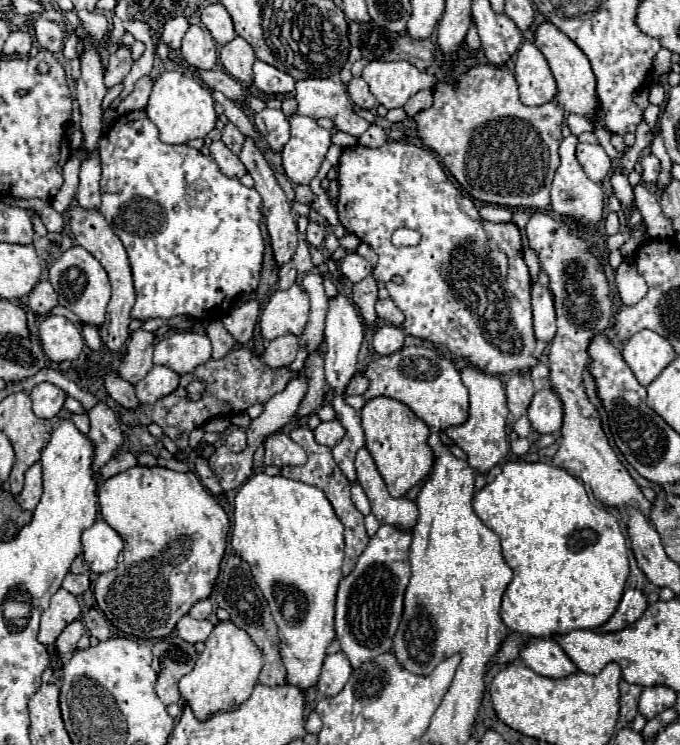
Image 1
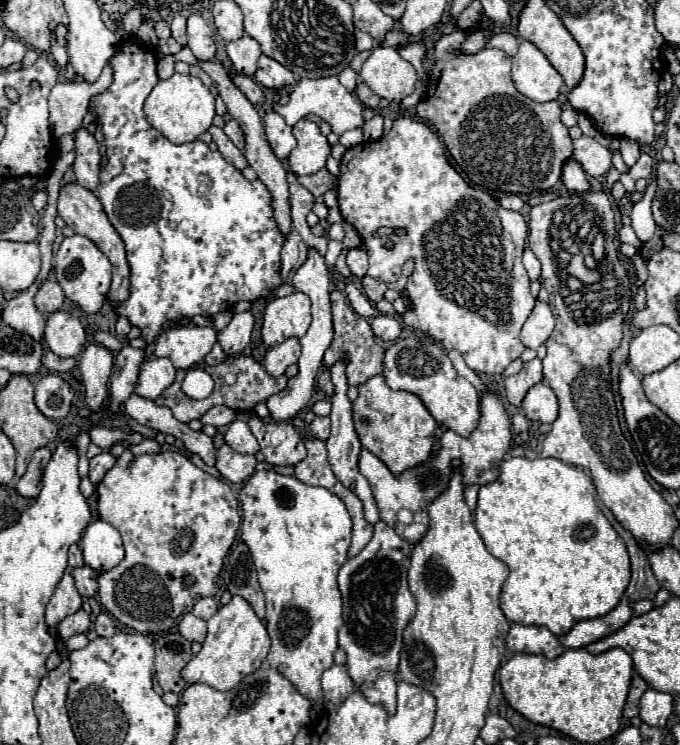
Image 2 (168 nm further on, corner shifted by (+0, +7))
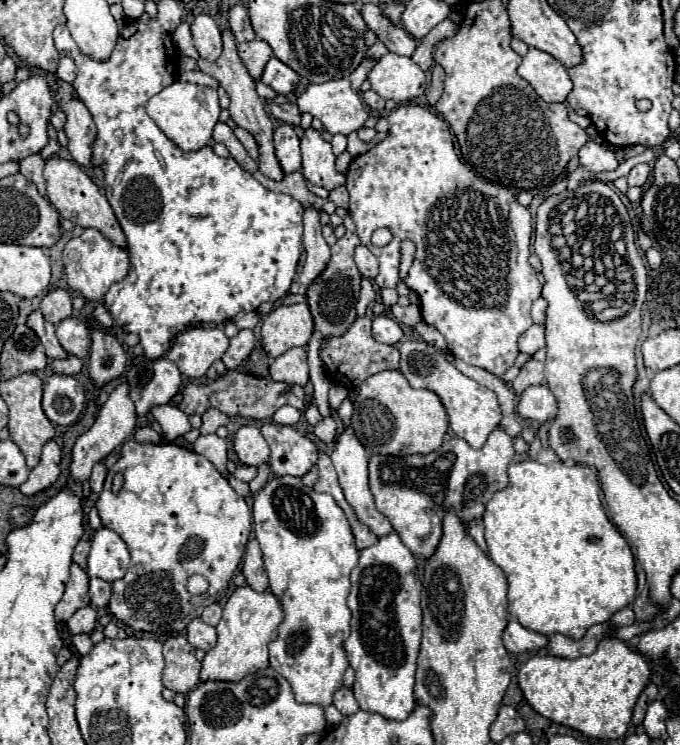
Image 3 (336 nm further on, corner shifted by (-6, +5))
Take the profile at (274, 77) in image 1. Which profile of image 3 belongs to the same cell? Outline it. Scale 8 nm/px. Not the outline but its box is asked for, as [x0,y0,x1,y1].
[262,57,300,95]

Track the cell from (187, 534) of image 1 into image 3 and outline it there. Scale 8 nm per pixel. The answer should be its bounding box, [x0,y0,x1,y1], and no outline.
[96,439,252,635]

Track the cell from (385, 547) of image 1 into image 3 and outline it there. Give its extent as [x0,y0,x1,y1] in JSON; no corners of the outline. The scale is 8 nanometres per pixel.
[344,531,422,721]

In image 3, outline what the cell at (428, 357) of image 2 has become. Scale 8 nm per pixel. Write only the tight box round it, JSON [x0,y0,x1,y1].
[400,341,502,449]

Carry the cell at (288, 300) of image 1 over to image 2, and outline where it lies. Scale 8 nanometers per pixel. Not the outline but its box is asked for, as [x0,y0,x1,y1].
[262,291,310,347]

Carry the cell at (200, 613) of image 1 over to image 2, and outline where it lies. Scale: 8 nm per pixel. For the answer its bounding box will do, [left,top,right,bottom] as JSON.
[192,597,220,621]

